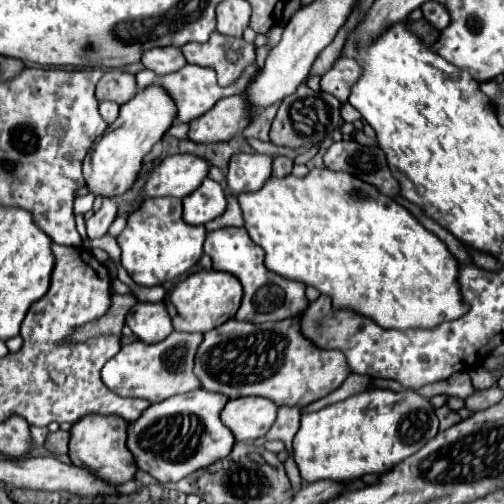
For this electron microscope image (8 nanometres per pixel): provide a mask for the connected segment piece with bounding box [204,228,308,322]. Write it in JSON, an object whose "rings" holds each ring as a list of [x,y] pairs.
{"rings":[[[220,228],[208,232],[204,252],[212,258],[216,270],[232,272],[244,286],[242,306],[234,318],[246,322],[274,322],[290,318],[308,306],[306,286],[296,280],[282,278],[276,272],[270,272],[264,266],[264,250],[260,250],[260,246],[250,240],[246,228]]]}

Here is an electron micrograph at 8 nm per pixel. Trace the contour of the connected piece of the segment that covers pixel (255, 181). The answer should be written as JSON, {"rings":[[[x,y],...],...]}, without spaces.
{"rings":[[[236,154],[226,174],[226,190],[234,196],[256,192],[270,178],[272,158],[266,154]]]}

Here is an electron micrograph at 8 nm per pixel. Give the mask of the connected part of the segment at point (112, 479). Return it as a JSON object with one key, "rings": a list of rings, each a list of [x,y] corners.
{"rings":[[[86,414],[70,428],[70,460],[74,464],[86,466],[92,474],[100,476],[110,484],[124,484],[134,478],[136,462],[126,448],[126,428],[128,422],[120,416],[104,416],[104,414]]]}

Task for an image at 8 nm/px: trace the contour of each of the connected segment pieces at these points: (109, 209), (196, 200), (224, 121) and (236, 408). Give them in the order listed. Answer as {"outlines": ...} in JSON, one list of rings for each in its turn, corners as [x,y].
{"outlines":[[[[102,200],[102,208],[86,222],[88,238],[102,238],[116,218],[116,200]]],[[[206,178],[200,188],[188,194],[184,200],[184,222],[206,224],[218,218],[226,210],[226,196],[218,182]]],[[[248,92],[228,96],[216,102],[216,106],[190,122],[188,138],[192,142],[226,142],[234,134],[252,124],[254,110],[248,102]]],[[[248,396],[228,400],[220,418],[232,430],[238,442],[248,442],[260,438],[276,420],[278,406],[268,398]]]]}

